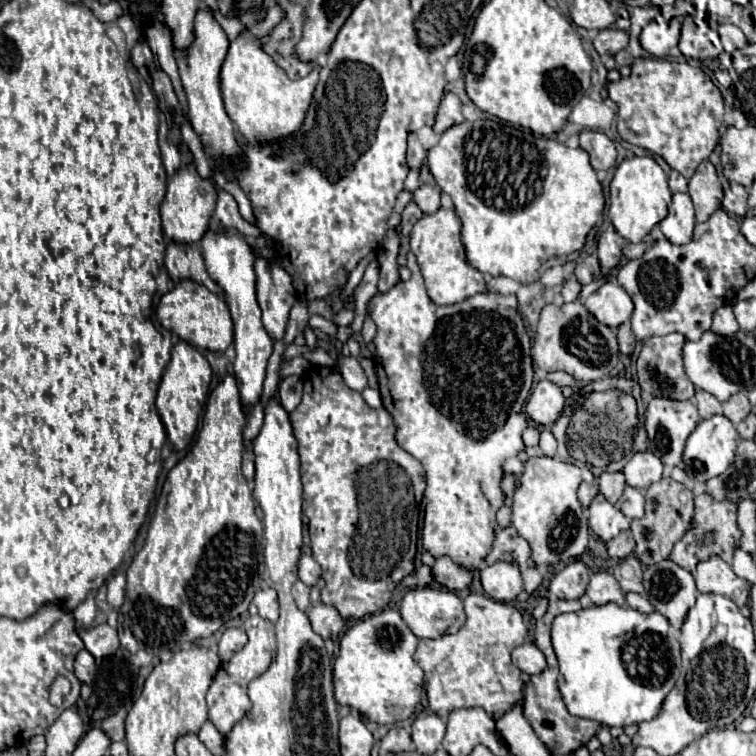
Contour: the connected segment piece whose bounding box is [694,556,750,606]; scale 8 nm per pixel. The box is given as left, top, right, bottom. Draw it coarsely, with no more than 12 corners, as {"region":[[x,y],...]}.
{"region":[[720,556],[698,562],[700,592],[722,594],[748,604],[750,584]]}

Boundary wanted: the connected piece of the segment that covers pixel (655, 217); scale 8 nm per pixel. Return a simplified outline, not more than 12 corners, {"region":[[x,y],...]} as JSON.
{"region":[[626,158],[610,182],[610,220],[640,242],[666,218],[668,176]]}

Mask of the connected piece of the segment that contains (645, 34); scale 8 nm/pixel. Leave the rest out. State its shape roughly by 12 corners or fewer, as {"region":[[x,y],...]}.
{"region":[[680,22],[644,26],[640,44],[656,58],[678,44]]}

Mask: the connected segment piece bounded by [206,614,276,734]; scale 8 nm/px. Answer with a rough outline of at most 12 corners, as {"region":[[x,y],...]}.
{"region":[[248,616],[248,644],[208,688],[208,720],[228,734],[248,712],[246,686],[276,656],[274,624]]}

